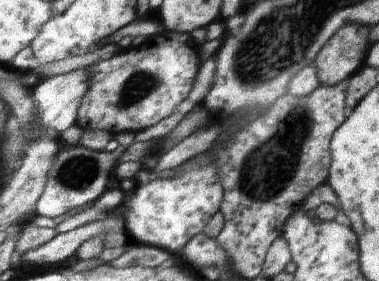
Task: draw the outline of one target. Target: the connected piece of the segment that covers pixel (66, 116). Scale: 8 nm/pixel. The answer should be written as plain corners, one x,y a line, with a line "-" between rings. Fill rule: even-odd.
85,69
42,80
30,94
35,101
37,126
58,135
77,122
81,99
88,89

